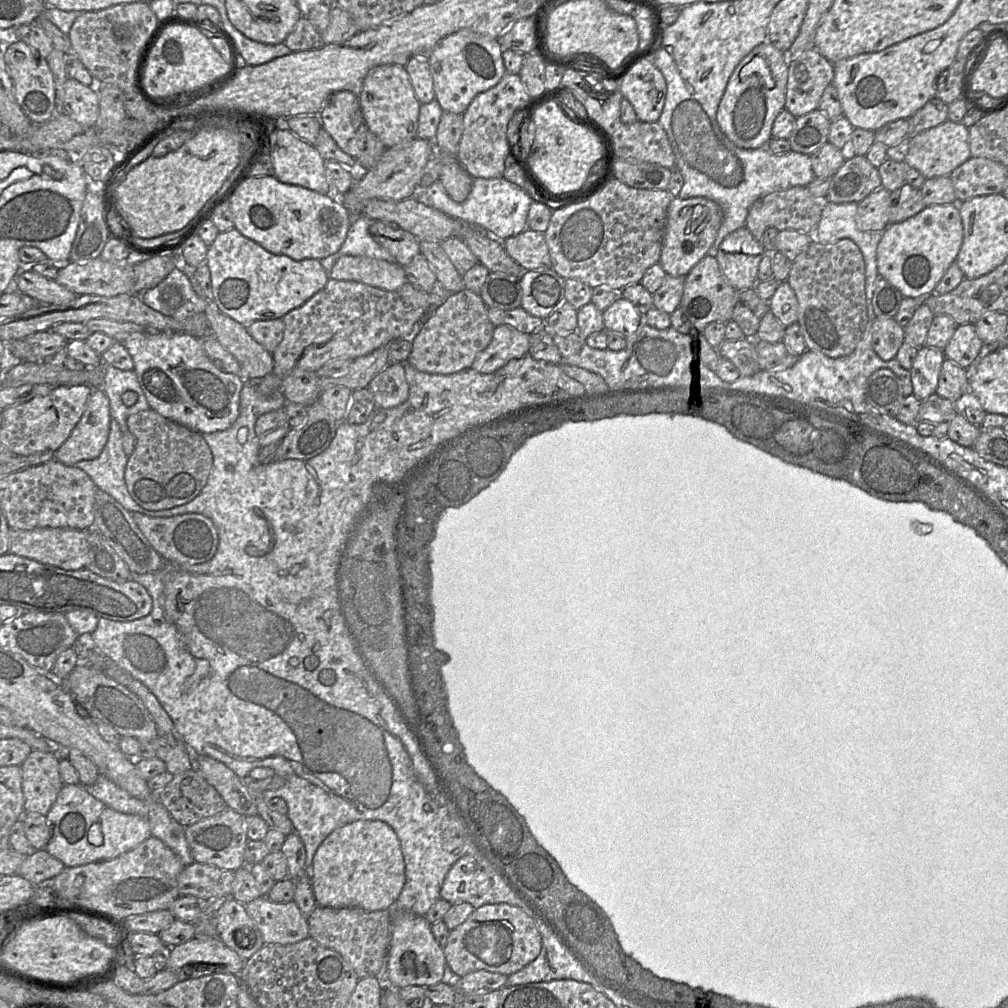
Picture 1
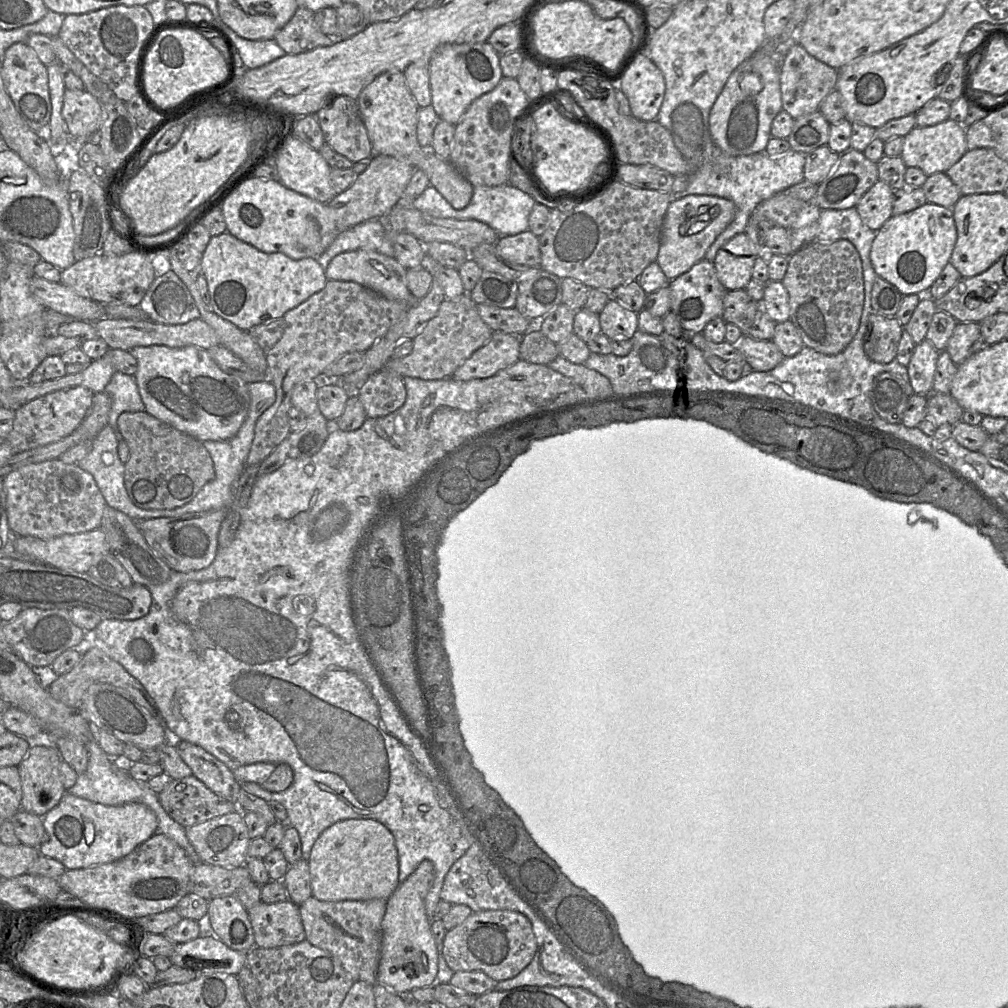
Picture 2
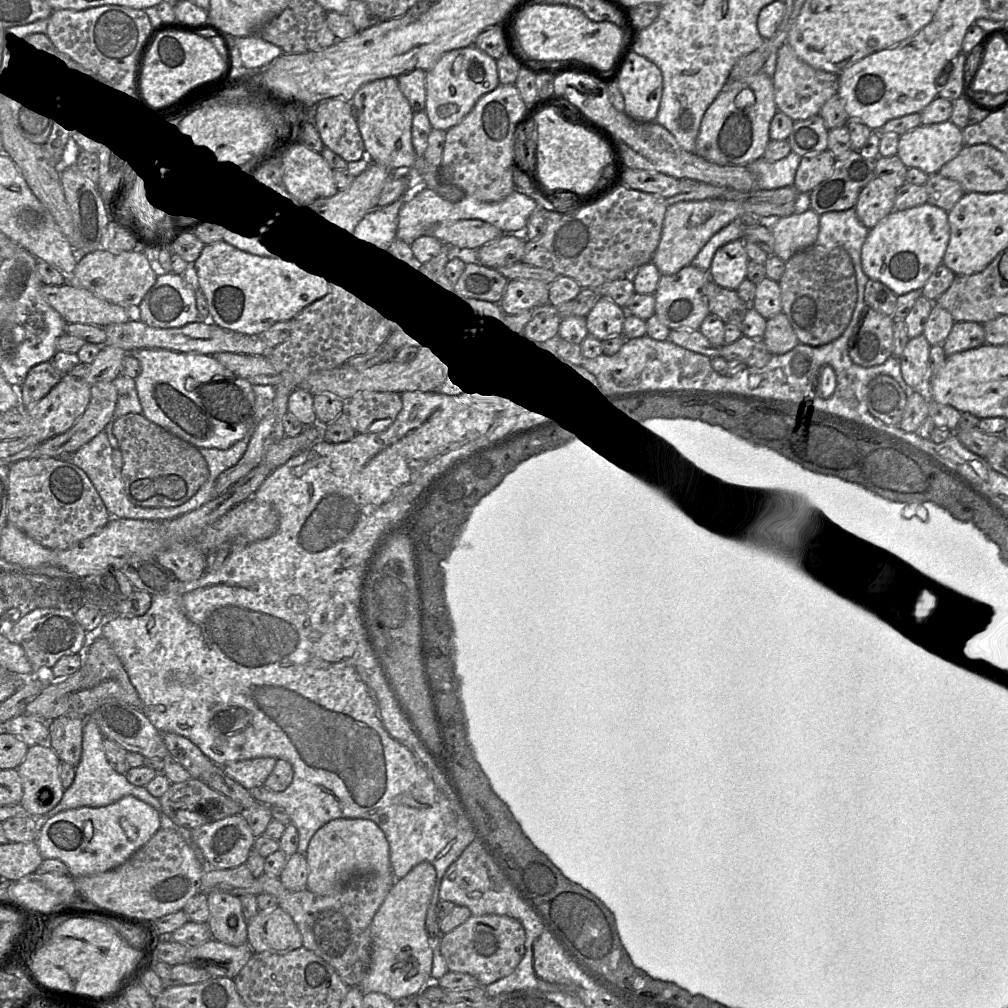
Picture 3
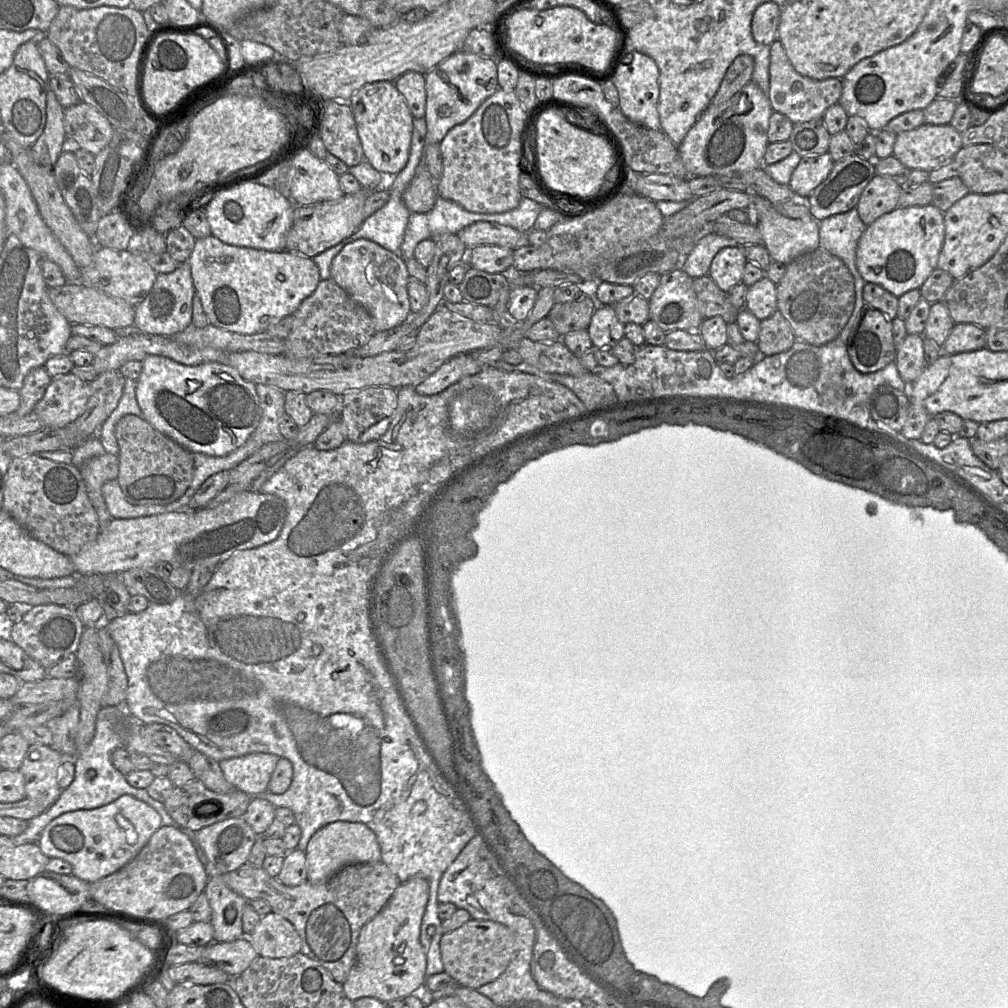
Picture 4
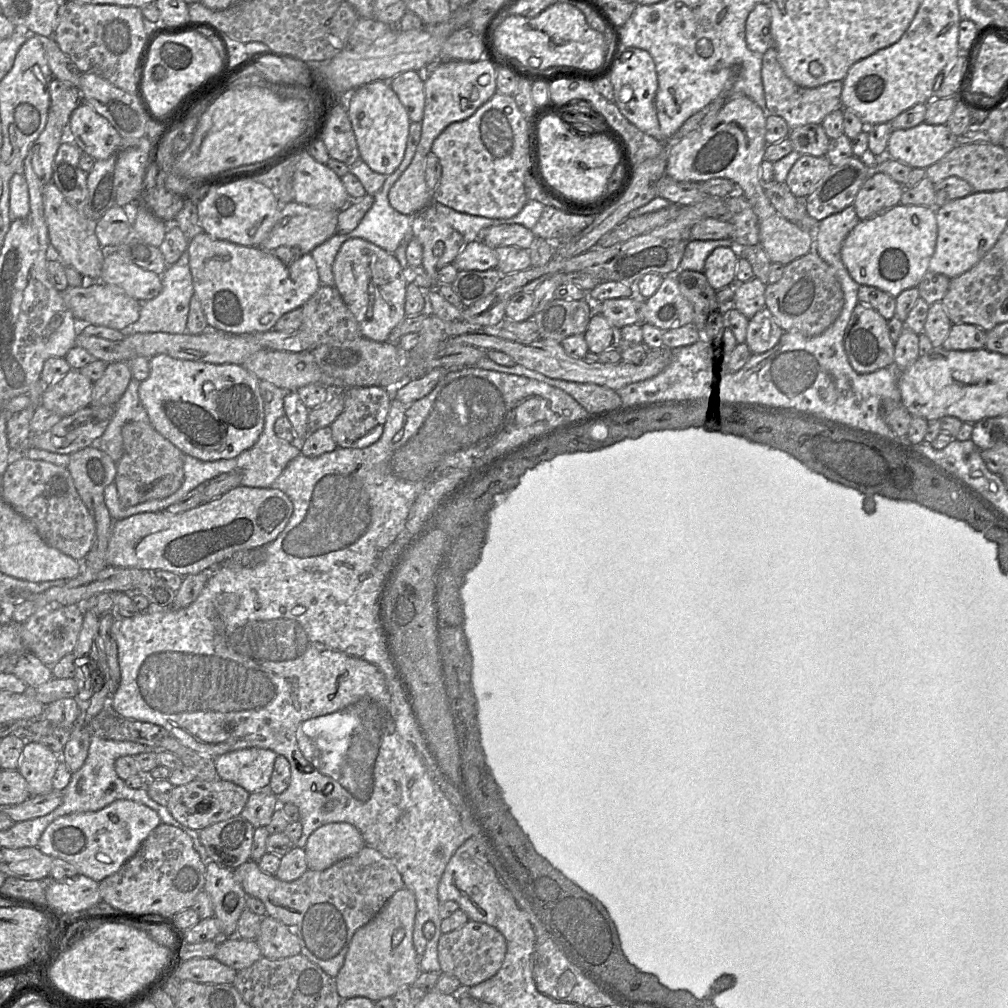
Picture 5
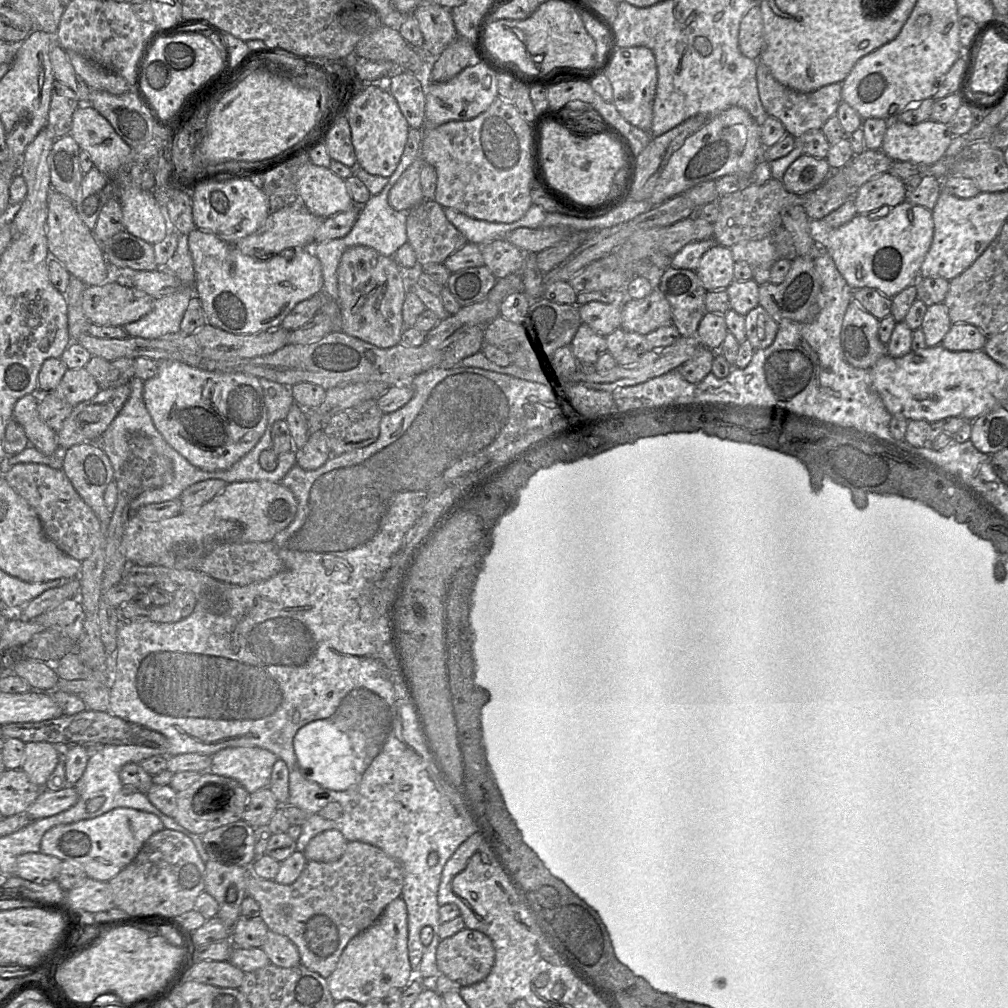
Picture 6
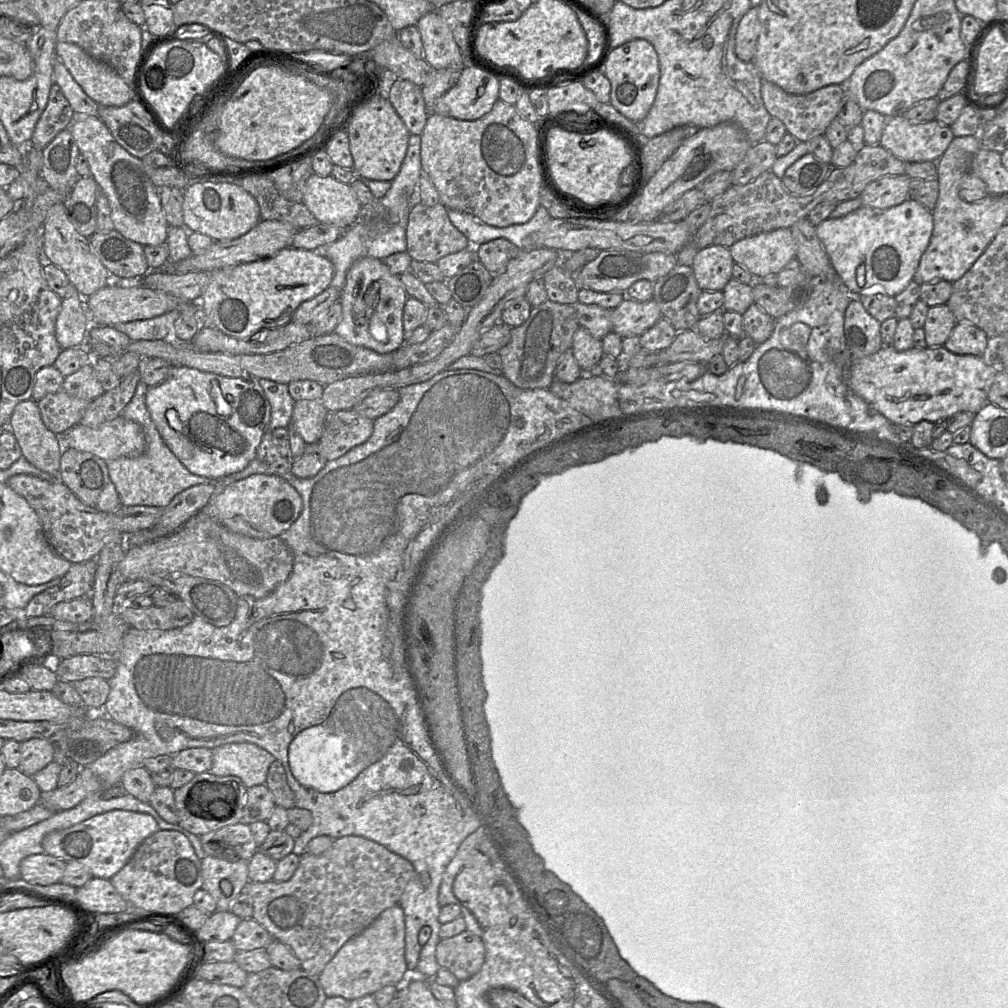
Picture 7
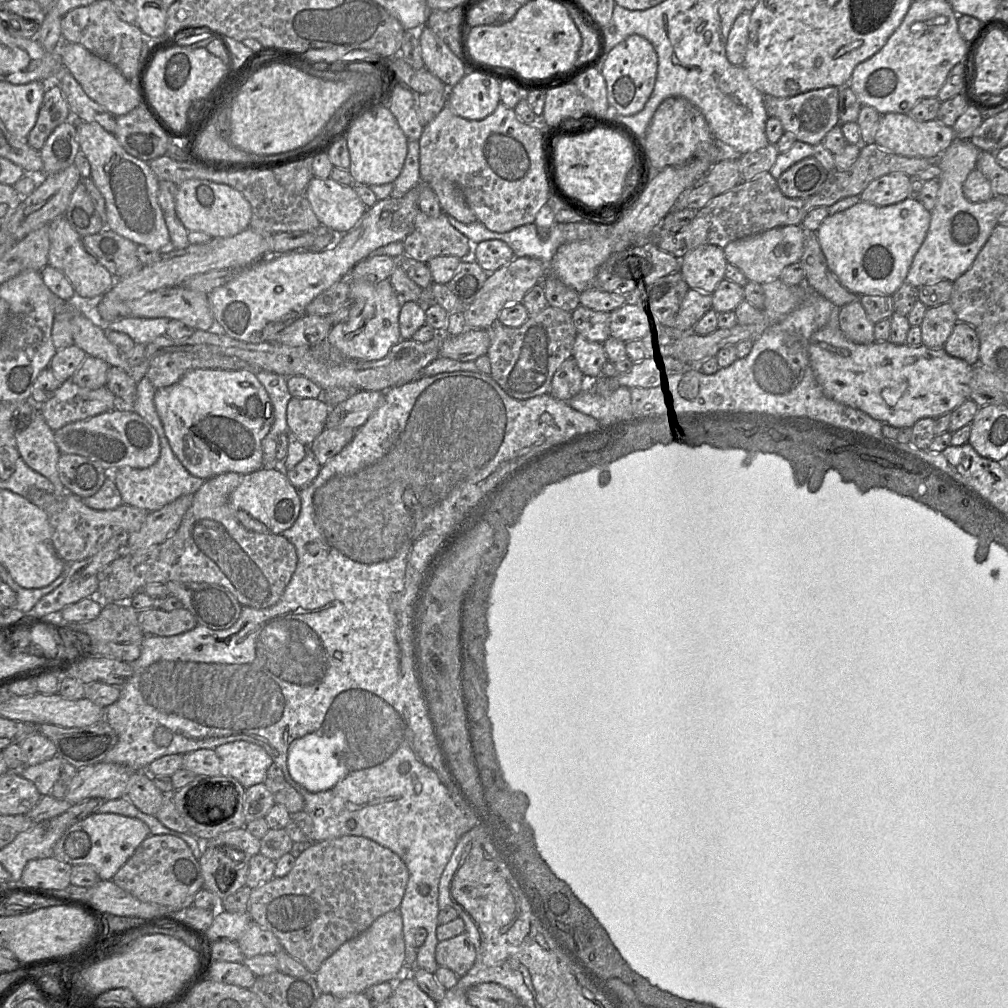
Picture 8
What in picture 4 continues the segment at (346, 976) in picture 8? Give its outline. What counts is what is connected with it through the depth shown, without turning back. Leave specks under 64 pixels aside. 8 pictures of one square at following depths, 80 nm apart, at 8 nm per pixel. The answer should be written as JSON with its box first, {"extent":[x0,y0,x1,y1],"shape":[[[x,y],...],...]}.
{"extent":[342,877,429,1003],"shape":[[[412,877],[400,883],[384,908],[360,931],[356,949],[356,959],[347,979],[342,984],[345,997],[355,1001],[371,997],[387,1003],[402,1000],[424,990],[427,957],[420,943],[420,927],[429,898],[429,883],[423,877]]]}

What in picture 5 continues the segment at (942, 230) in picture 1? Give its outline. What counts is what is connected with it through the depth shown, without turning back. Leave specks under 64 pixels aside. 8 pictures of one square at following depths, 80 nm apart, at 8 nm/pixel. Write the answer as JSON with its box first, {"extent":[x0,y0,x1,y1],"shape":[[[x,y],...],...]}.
{"extent":[842,203,937,298],"shape":[[[900,203],[871,218],[860,220],[843,243],[842,260],[858,284],[876,287],[896,298],[906,289],[917,288],[929,271],[937,235],[935,208]]]}

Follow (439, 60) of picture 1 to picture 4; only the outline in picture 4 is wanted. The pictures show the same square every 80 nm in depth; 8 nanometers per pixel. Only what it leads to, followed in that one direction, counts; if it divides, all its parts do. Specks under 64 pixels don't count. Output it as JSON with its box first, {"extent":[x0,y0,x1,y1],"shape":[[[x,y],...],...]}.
{"extent":[425,51,498,145],"shape":[[[459,51],[425,74],[425,145],[440,143],[447,132],[462,124],[498,89],[497,59]]]}

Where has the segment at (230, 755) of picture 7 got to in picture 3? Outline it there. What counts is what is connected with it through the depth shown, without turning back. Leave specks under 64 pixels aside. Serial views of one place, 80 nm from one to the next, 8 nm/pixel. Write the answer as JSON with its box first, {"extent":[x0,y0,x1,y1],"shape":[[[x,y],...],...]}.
{"extent":[224,757,276,788],"shape":[[[260,757],[226,763],[224,772],[244,788],[262,786],[276,765],[276,758]]]}

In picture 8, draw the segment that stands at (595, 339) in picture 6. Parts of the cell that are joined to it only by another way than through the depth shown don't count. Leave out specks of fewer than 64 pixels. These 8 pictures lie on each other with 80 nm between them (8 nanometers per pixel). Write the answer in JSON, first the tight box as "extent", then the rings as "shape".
{"extent":[572,334,607,380],"shape":[[[576,334],[572,356],[587,380],[601,377],[601,368],[607,360],[603,343],[587,340]]]}

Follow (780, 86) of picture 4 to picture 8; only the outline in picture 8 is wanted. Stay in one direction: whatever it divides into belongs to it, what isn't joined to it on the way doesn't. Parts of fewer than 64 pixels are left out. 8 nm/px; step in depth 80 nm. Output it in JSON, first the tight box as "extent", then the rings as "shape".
{"extent":[764,86,841,146],"shape":[[[835,86],[814,89],[787,98],[765,94],[764,104],[769,117],[778,118],[784,131],[794,134],[796,141],[805,142],[812,146],[821,143],[832,128],[841,124],[839,118],[839,88]]]}

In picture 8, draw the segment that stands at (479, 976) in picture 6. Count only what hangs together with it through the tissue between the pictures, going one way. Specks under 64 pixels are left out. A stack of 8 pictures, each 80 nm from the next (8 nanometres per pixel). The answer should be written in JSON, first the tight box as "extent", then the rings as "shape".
{"extent":[435,932,476,977],"shape":[[[466,932],[444,941],[438,941],[435,952],[438,966],[452,970],[462,977],[472,968],[476,950]]]}

